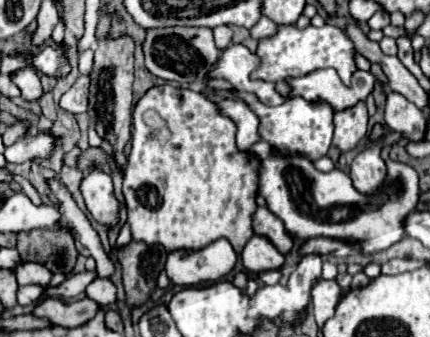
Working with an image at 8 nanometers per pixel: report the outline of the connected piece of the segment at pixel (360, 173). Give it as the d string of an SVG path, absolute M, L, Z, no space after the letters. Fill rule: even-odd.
M396 132L391 134L380 144L372 149L362 151L350 165L350 177L354 187L360 193L374 193L374 189L378 189L378 185L382 185L382 181L386 179L386 163L380 157L380 149L386 145L395 144L403 139L402 135Z

